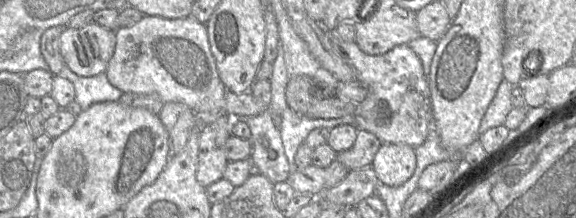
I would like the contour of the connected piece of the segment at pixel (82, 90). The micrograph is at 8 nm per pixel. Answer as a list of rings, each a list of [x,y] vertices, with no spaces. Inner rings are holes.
[[[64,64],[57,76],[66,78],[73,84],[75,100],[82,110],[99,102],[119,101],[123,94],[121,90],[109,82],[105,72],[90,77],[83,77],[75,74]]]

